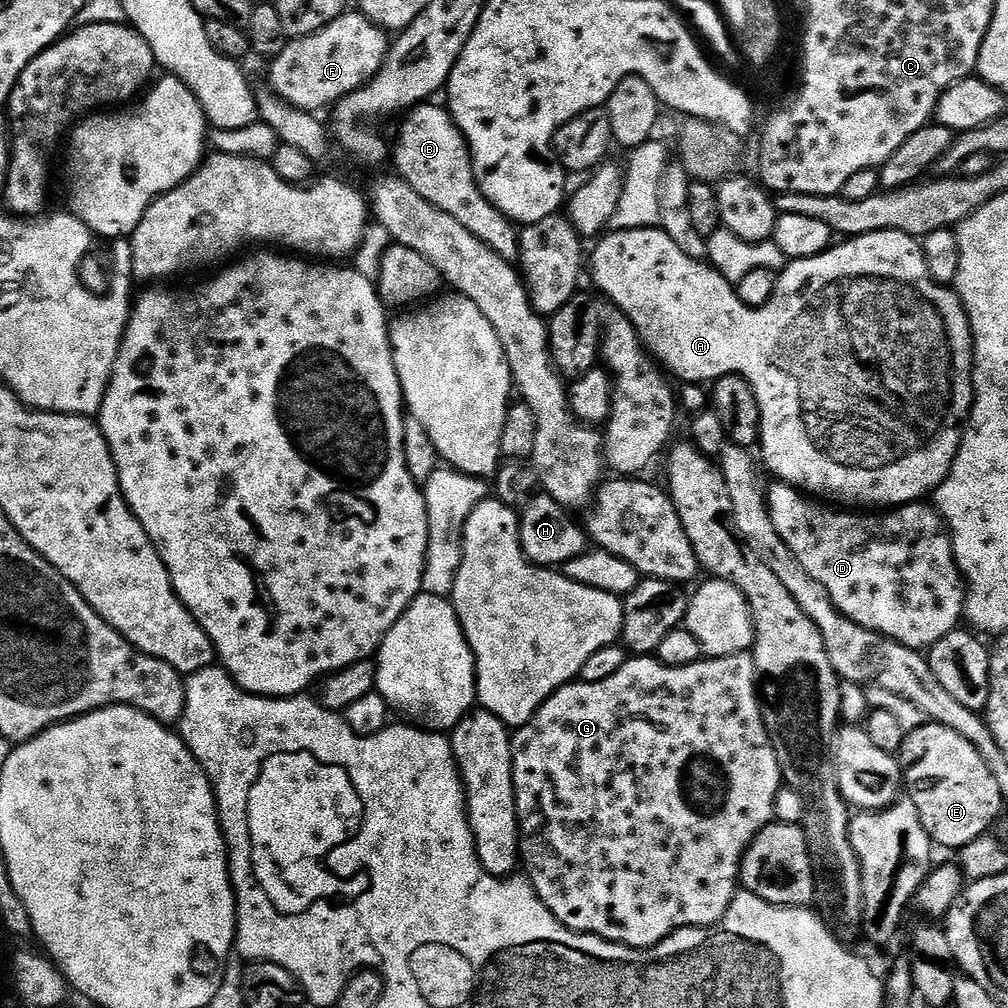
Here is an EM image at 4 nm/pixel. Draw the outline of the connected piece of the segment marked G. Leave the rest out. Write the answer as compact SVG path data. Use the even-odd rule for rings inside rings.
M739 652L733 656L713 656L702 658L696 664L671 668L661 664L659 660L648 654L636 654L625 659L624 665L618 670L618 674L610 674L602 682L586 684L573 682L565 684L554 695L545 700L544 705L534 713L527 724L515 729L512 737L512 781L514 782L514 798L516 799L516 820L520 824L520 855L519 863L522 865L523 875L532 883L532 889L538 894L541 902L548 907L550 914L558 918L570 930L575 932L588 932L592 936L600 936L603 940L609 940L615 944L625 944L631 948L653 948L658 942L665 940L671 932L679 928L709 928L712 924L724 917L730 902L736 897L738 881L740 879L740 860L744 851L748 849L752 839L766 827L773 823L776 815L776 795L782 787L782 777L778 766L778 754L774 754L774 746L768 737L768 731L762 718L762 701L758 691L758 677L756 675L756 663L752 661L748 652Z

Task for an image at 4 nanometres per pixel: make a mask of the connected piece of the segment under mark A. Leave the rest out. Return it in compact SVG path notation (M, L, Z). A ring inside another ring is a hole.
M659 226L609 231L600 242L592 252L592 280L601 292L599 295L605 301L608 299L613 304L611 307L632 323L645 349L673 377L676 375L678 381L685 384L704 386L722 379L723 376L740 376L752 387L754 398L758 398L760 411L758 449L760 448L761 454L764 455L765 466L776 475L773 477L779 483L788 484L805 494L835 502L840 506L903 506L923 501L927 492L928 495L935 493L937 486L948 477L950 466L960 449L962 422L967 421L972 410L972 331L968 325L968 315L964 312L964 303L960 301L959 296L951 287L934 282L926 266L921 241L917 237L901 232L875 232L865 236L853 236L817 256L785 263L776 277L773 296L760 308L751 308L746 302L742 302L735 287L719 270L703 260L690 258L690 254L678 247L674 238L670 238L670 234L666 234Z

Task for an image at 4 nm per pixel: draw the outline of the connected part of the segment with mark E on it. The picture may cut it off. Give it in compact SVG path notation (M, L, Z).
M926 722L905 735L898 759L907 799L918 806L922 826L939 847L964 848L997 823L996 815L1002 807L998 782L994 782L982 754L958 730Z

